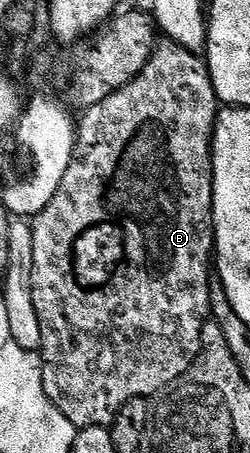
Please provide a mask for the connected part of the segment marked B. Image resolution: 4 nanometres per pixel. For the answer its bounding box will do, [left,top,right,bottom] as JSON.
[31,38,221,430]

